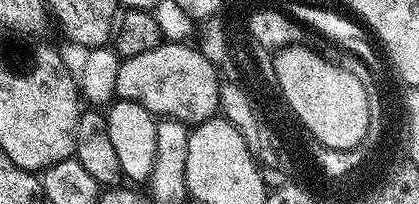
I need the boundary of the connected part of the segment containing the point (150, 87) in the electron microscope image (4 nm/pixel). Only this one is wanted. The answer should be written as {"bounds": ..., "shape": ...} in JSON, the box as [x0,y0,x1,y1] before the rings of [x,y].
{"bounds":[115,42,220,125],"shape":[[[160,42],[159,46],[138,57],[122,60],[117,69],[115,99],[145,105],[156,117],[179,119],[194,125],[216,118],[220,110],[220,76],[215,67],[194,46],[187,43]]]}

